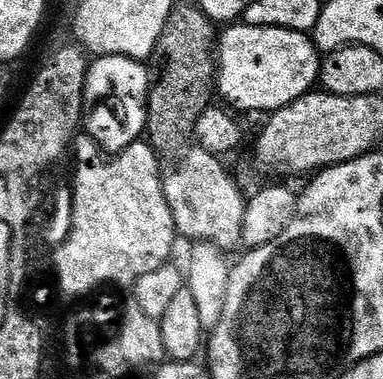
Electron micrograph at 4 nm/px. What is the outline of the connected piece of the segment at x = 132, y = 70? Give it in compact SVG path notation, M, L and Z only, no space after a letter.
M104 55L95 58L89 64L86 72L86 98L85 102L98 103L94 108L89 108L88 114L84 119L85 134L91 135L95 143L103 152L110 151L111 156L120 155L127 151L133 143L139 142L147 134L148 124L146 122L146 104L150 97L150 85L152 75L146 71L141 62L137 59L129 59L123 55Z

